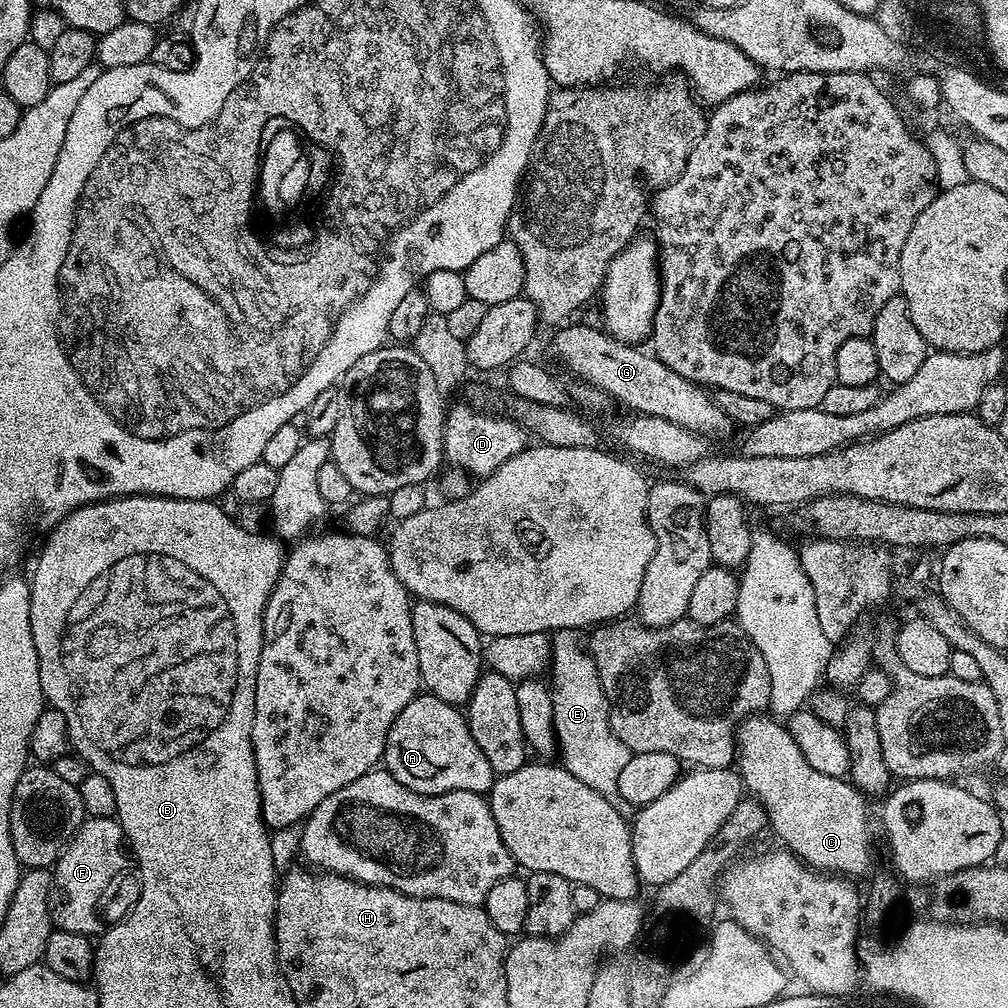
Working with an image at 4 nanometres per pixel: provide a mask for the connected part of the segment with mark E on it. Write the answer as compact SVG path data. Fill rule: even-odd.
M575 628L559 629L551 637L550 687L554 702L554 730L562 767L574 774L578 782L586 782L590 790L598 790L612 803L614 810L625 818L631 817L634 806L618 794L618 776L626 766L630 751L611 730L609 699L605 694L595 660L586 650L585 641Z

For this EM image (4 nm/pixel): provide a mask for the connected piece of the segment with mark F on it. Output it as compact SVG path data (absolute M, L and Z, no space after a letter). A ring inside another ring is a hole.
M97 816L85 819L72 839L64 845L52 872L54 887L50 903L52 922L56 928L89 938L95 937L101 931L100 916L96 911L100 908L104 891L124 868L124 852L126 856L126 841L119 820Z

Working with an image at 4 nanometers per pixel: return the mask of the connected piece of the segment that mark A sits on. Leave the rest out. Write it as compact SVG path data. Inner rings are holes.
M418 694L406 710L394 718L384 747L383 767L402 786L423 796L437 796L454 790L487 794L492 790L494 773L486 754L470 734L467 715L457 705L442 702L431 694Z

